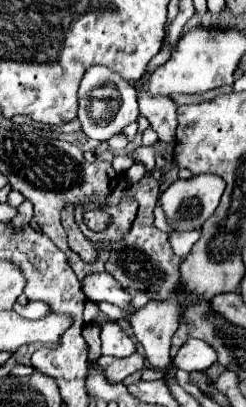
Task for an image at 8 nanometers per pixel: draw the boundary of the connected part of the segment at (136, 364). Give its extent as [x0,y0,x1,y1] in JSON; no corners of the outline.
[100,351,144,381]

